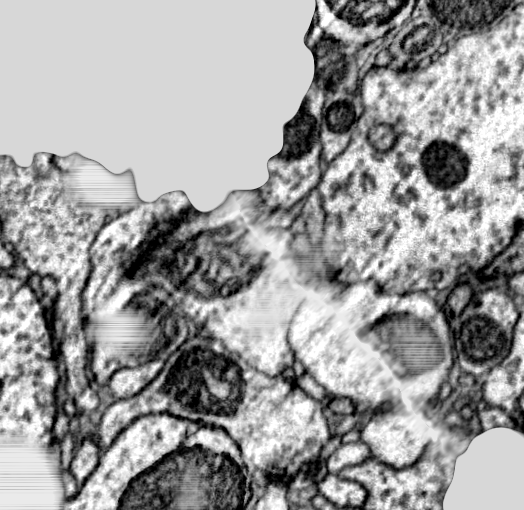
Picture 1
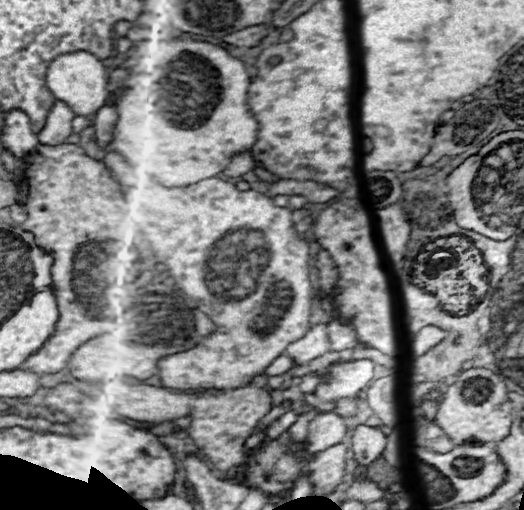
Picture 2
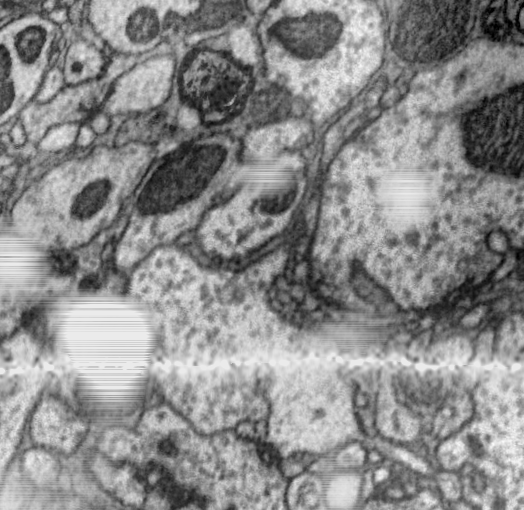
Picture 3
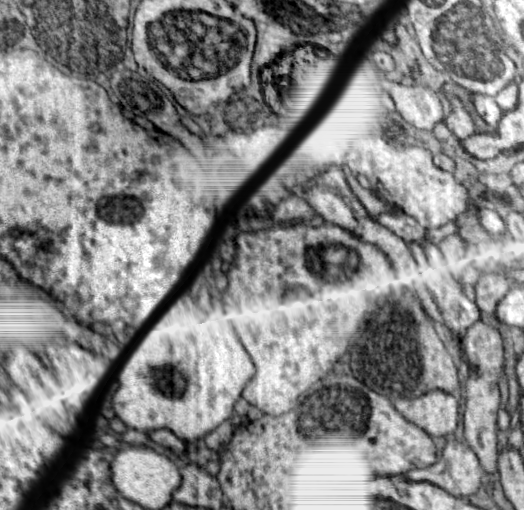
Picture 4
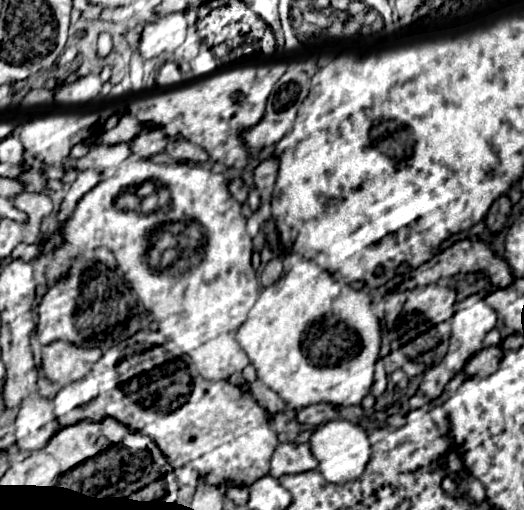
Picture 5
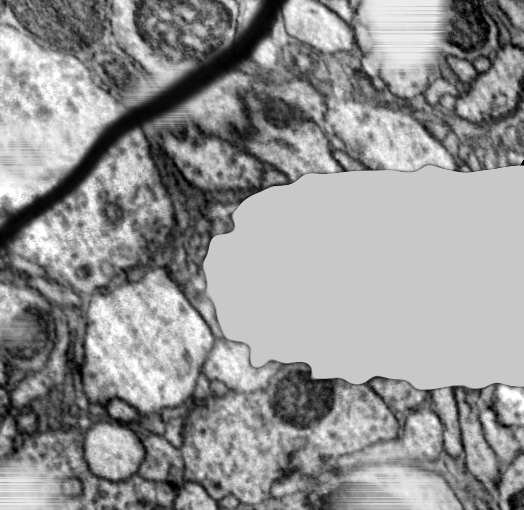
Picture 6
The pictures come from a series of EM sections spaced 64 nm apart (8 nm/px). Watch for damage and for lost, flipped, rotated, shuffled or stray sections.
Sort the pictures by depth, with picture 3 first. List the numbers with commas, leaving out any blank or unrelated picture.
3, 6, 4, 5, 2, 1

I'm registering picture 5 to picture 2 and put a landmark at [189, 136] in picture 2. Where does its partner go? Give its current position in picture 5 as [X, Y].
[290, 330]

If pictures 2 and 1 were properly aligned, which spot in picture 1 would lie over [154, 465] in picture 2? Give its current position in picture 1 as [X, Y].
[9, 303]

